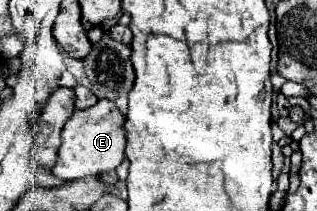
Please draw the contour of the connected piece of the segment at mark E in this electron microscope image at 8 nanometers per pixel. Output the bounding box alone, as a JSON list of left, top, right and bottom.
[53,100,125,180]

